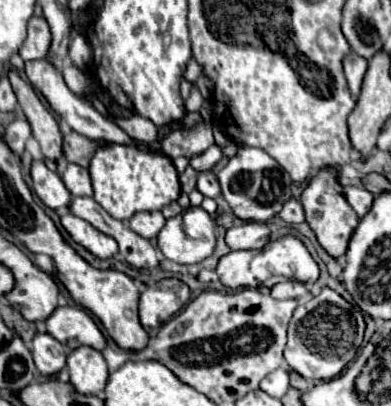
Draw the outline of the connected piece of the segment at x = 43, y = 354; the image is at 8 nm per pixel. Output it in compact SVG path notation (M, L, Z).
M36 333L32 341L32 355L36 369L42 375L54 375L66 365L66 351L50 333Z

